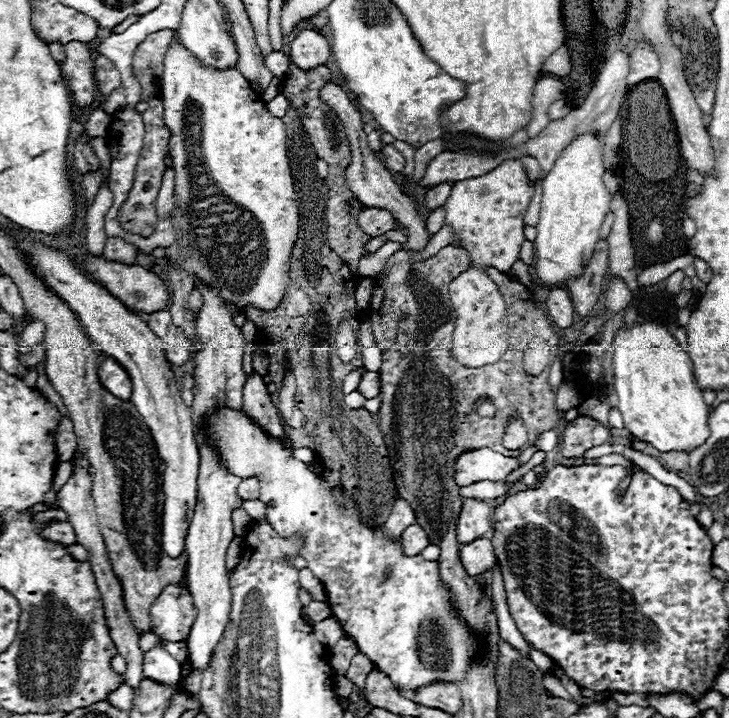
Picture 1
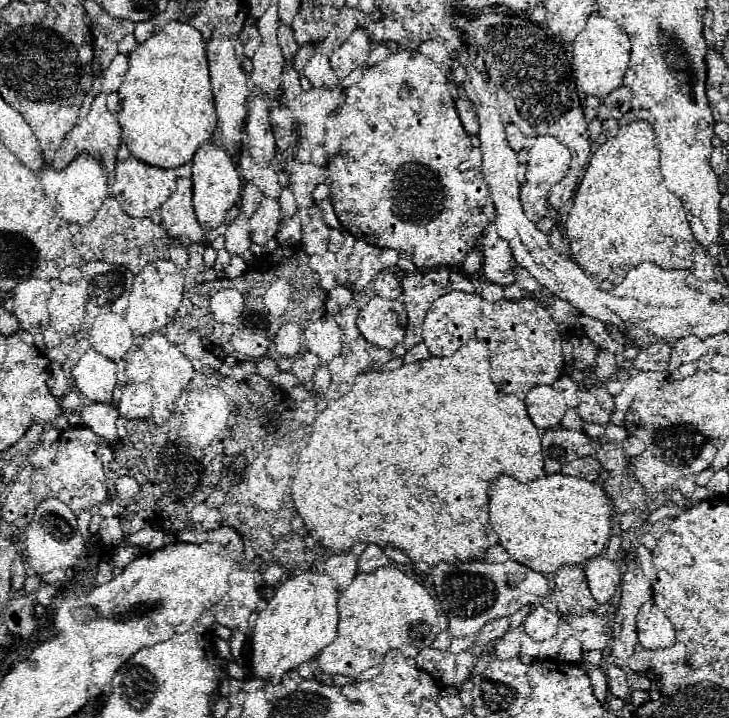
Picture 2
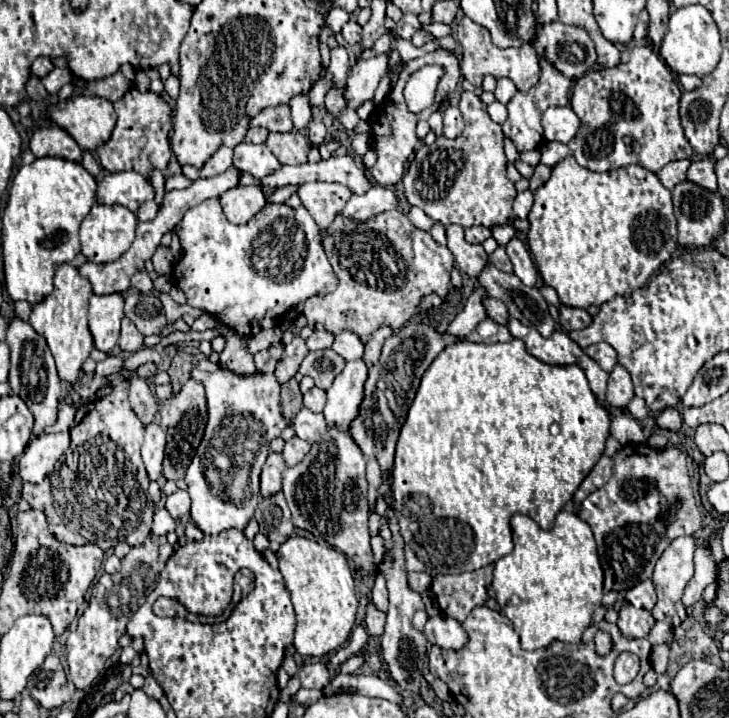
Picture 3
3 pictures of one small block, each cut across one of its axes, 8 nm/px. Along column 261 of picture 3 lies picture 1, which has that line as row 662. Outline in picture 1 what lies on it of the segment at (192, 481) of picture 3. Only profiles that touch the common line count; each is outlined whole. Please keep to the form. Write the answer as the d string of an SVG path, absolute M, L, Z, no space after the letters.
M222 408L216 414L206 416L206 436L216 446L220 462L230 474L260 480L260 500L266 504L266 520L282 538L290 538L296 532L308 536L308 546L302 548L302 558L308 560L308 568L324 584L332 616L338 620L346 636L354 640L358 650L366 654L396 688L418 692L434 680L454 684L464 680L466 666L478 654L482 642L458 620L452 596L440 580L438 562L428 562L422 554L402 554L400 540L392 542L382 526L372 528L360 520L358 502L348 490L334 494L324 476L314 474L304 462L296 460L292 448L286 448L284 442L262 432L246 412Z

